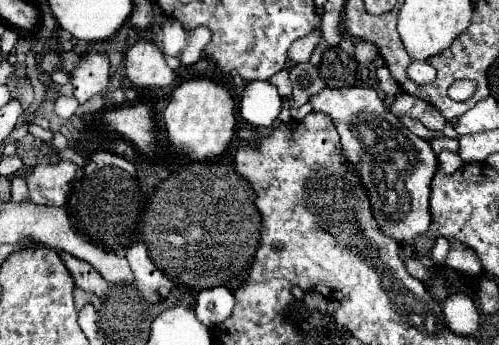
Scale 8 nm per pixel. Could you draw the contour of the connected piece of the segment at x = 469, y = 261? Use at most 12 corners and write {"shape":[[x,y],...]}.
{"shape":[[450,242],[442,266],[466,276],[480,274],[480,262],[464,244]]}

